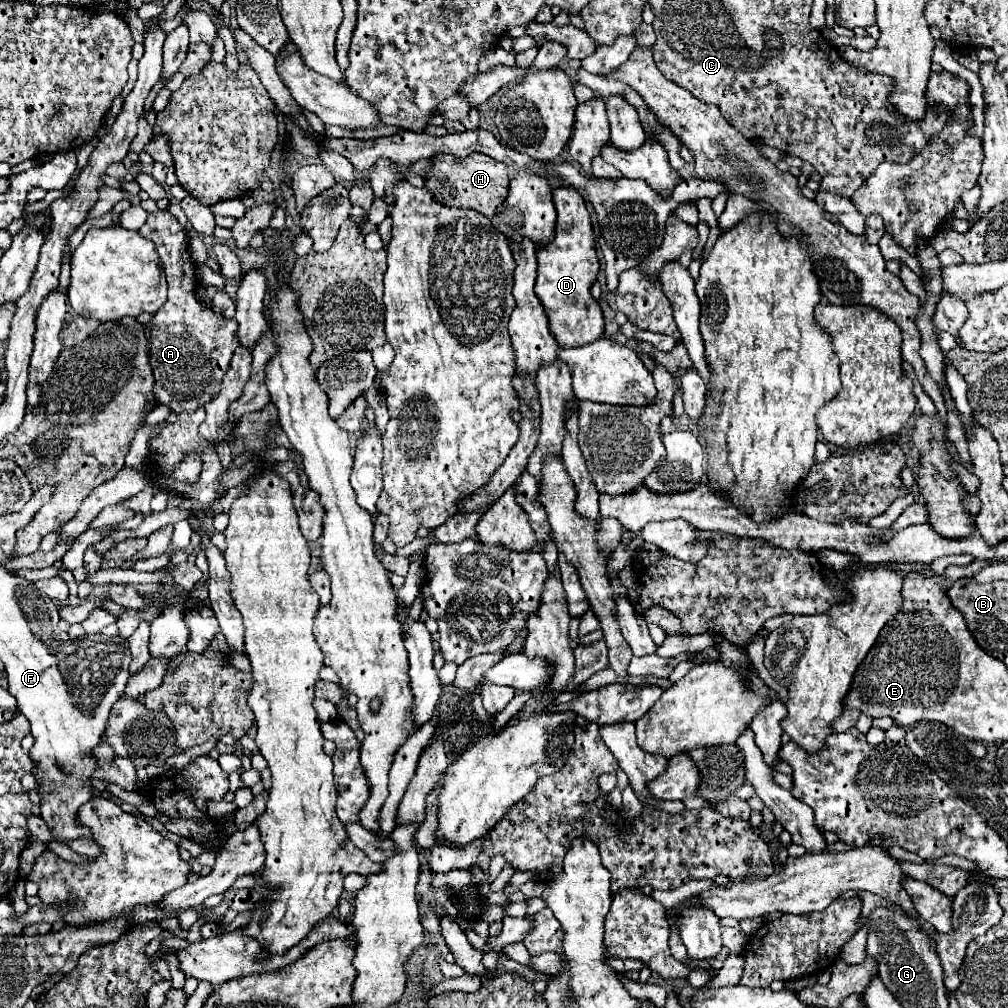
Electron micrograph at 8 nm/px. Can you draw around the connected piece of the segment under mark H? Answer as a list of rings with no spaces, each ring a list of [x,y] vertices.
[[[436,154],[431,158],[433,165],[440,166],[441,163],[446,164],[446,170],[433,171],[432,166],[424,176],[424,186],[430,190],[430,194],[434,196],[434,200],[438,200],[444,206],[456,206],[456,208],[468,208],[468,210],[476,210],[482,216],[492,218],[496,214],[496,208],[506,200],[506,192],[508,192],[508,168],[502,162],[492,160],[486,154],[470,154],[466,160],[456,160],[451,154]]]

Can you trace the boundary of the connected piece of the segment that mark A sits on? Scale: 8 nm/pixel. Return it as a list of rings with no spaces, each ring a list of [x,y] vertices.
[[[168,208],[148,214],[148,220],[138,232],[156,244],[168,280],[168,300],[146,326],[146,336],[150,340],[150,366],[154,374],[152,392],[156,404],[168,406],[172,412],[194,412],[218,396],[222,378],[238,346],[234,340],[238,326],[234,320],[228,320],[198,302],[198,278],[196,266],[188,252],[188,238]]]

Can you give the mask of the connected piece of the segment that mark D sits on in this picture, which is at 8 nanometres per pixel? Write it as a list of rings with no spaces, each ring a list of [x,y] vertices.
[[[562,186],[552,192],[552,200],[556,206],[556,226],[554,238],[546,246],[538,246],[538,278],[536,278],[536,294],[540,296],[550,332],[562,348],[576,348],[582,344],[590,344],[598,340],[604,332],[604,318],[598,302],[592,298],[590,288],[598,276],[598,258],[594,248],[594,232],[590,224],[590,214],[586,210],[586,202],[576,188]]]

